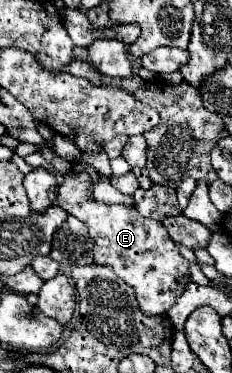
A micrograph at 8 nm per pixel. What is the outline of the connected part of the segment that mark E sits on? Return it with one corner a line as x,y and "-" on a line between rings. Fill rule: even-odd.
87,172
65,176
65,182
57,190
57,204
89,226
89,236
95,242
95,264
113,266
117,276
135,288
139,308
147,316
167,314
185,290
185,282
189,280
189,262
179,254
161,222
141,216
131,206
107,206
97,200
89,200
89,186
91,178

